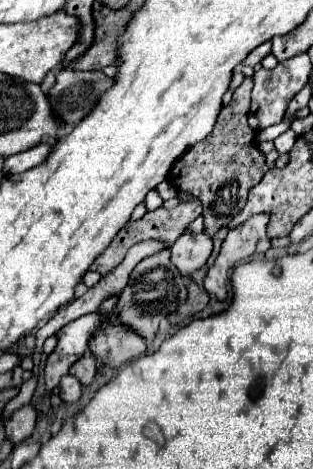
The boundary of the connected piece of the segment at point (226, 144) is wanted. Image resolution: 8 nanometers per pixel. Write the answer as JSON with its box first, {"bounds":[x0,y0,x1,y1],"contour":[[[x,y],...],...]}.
{"bounds":[171,77,267,237],"contour":[[[245,77],[245,81],[235,89],[231,103],[221,109],[213,131],[203,141],[185,151],[171,169],[179,171],[179,175],[173,179],[175,187],[195,195],[203,203],[205,233],[209,237],[219,231],[219,221],[231,221],[245,207],[249,189],[255,187],[267,173],[265,155],[257,147],[255,131],[247,125],[251,87],[253,81]]]}

